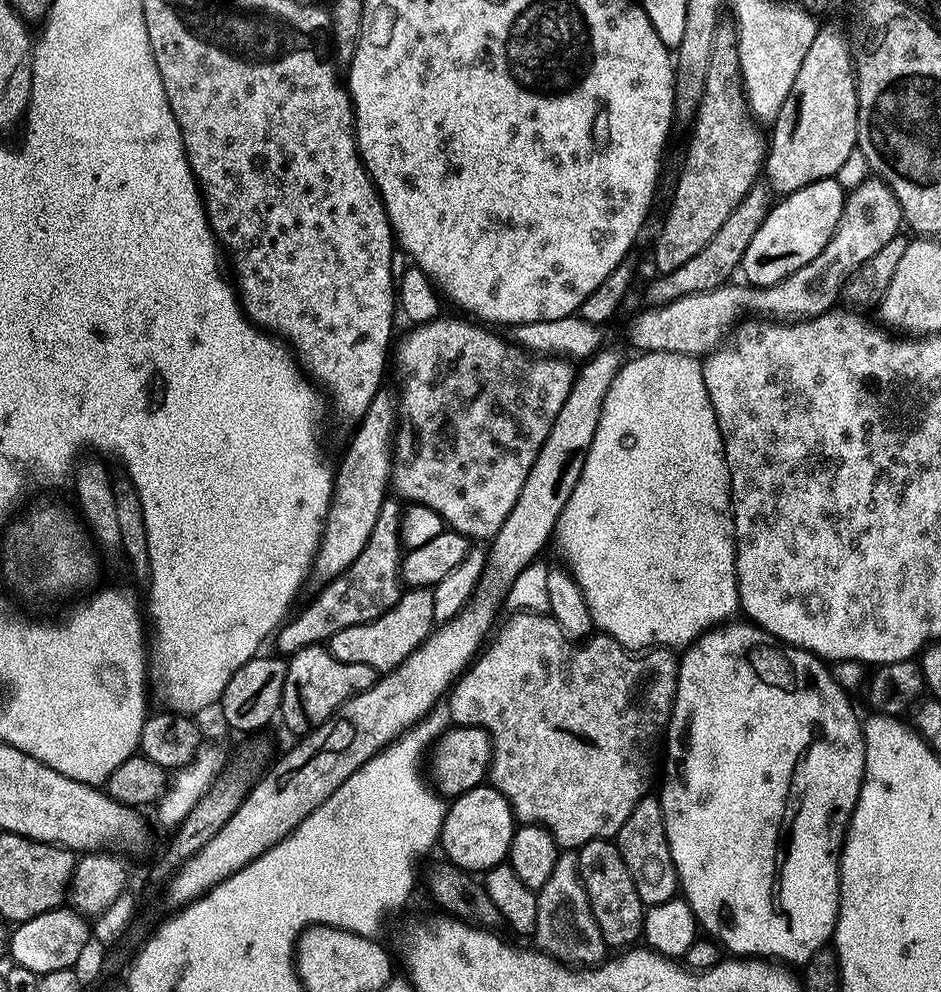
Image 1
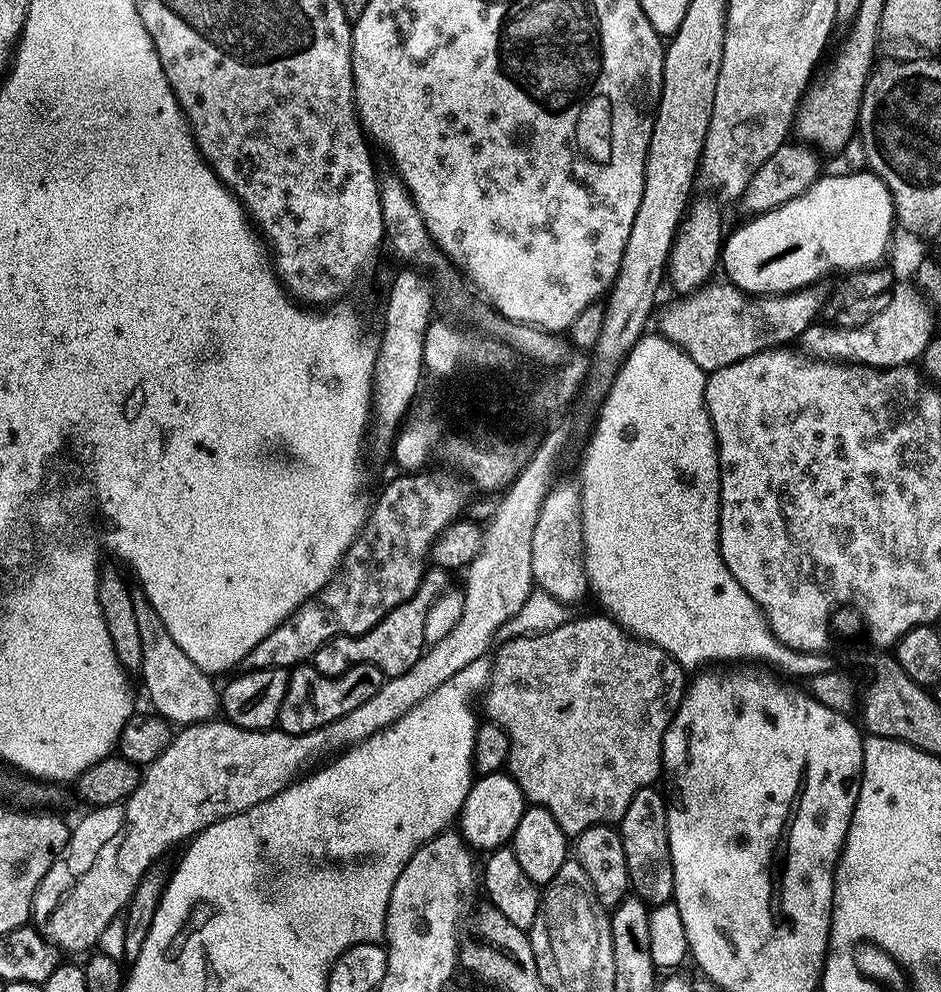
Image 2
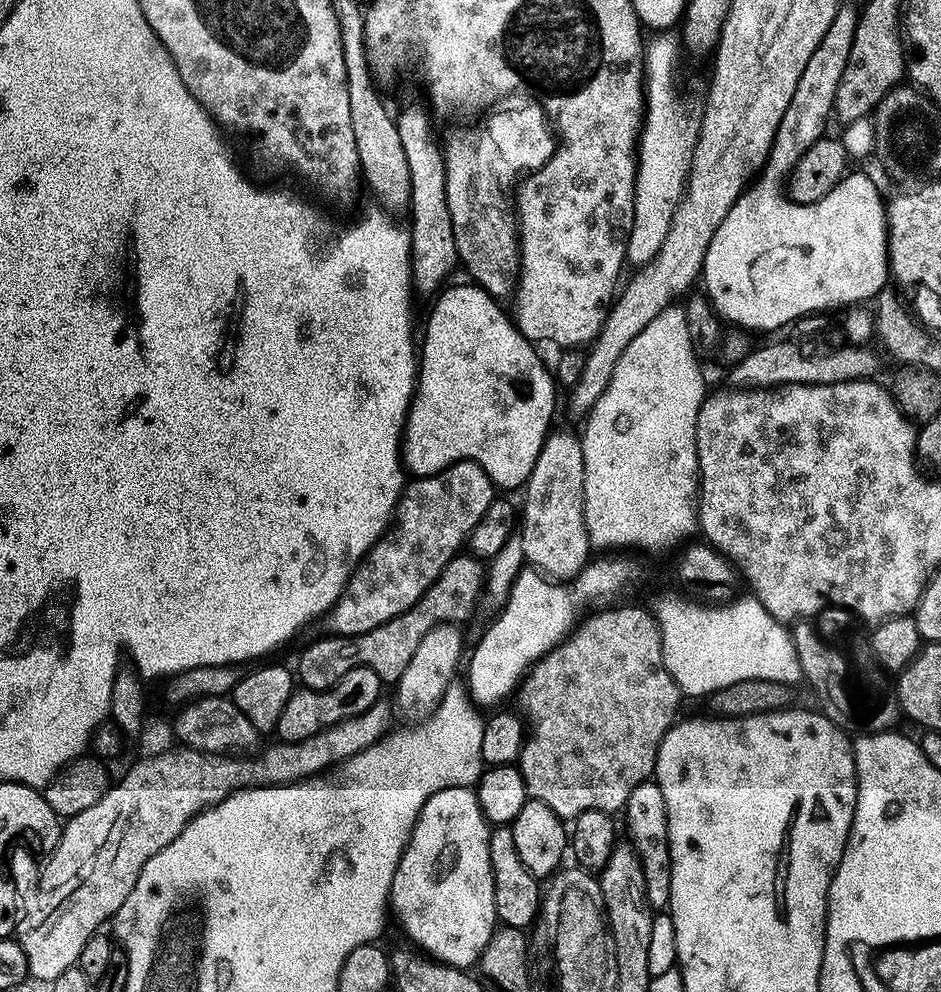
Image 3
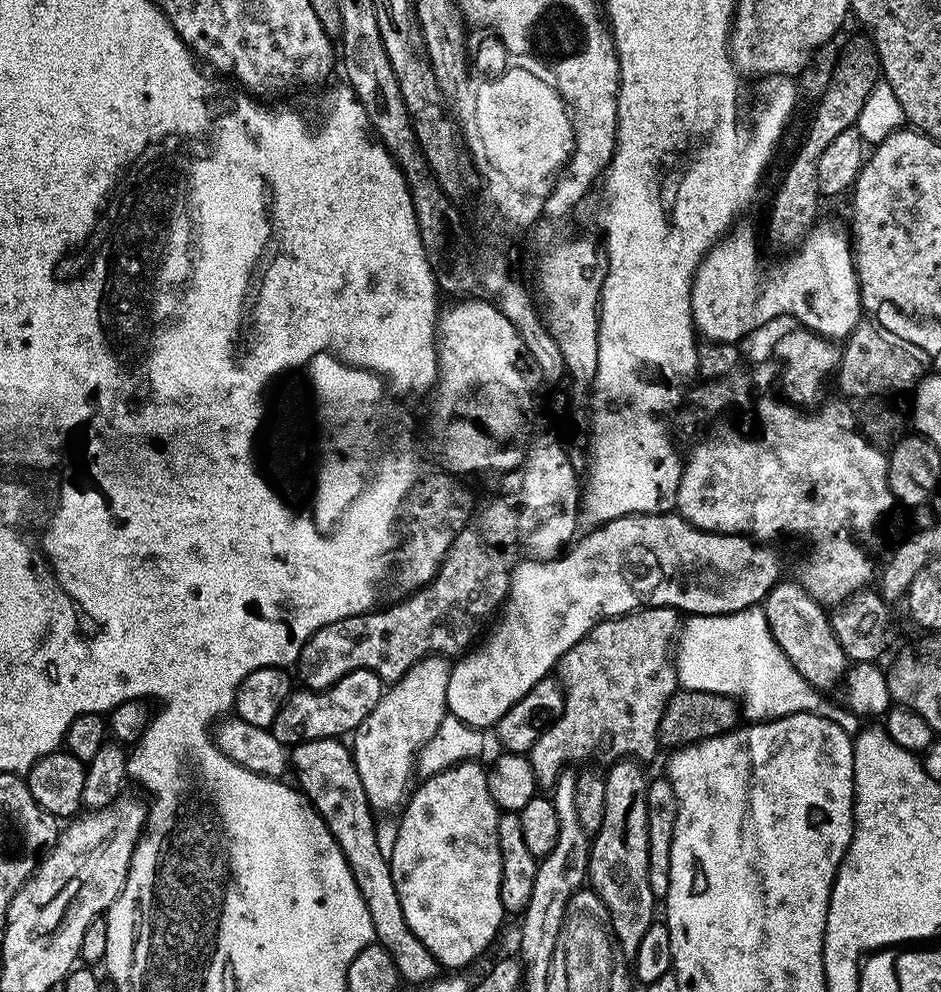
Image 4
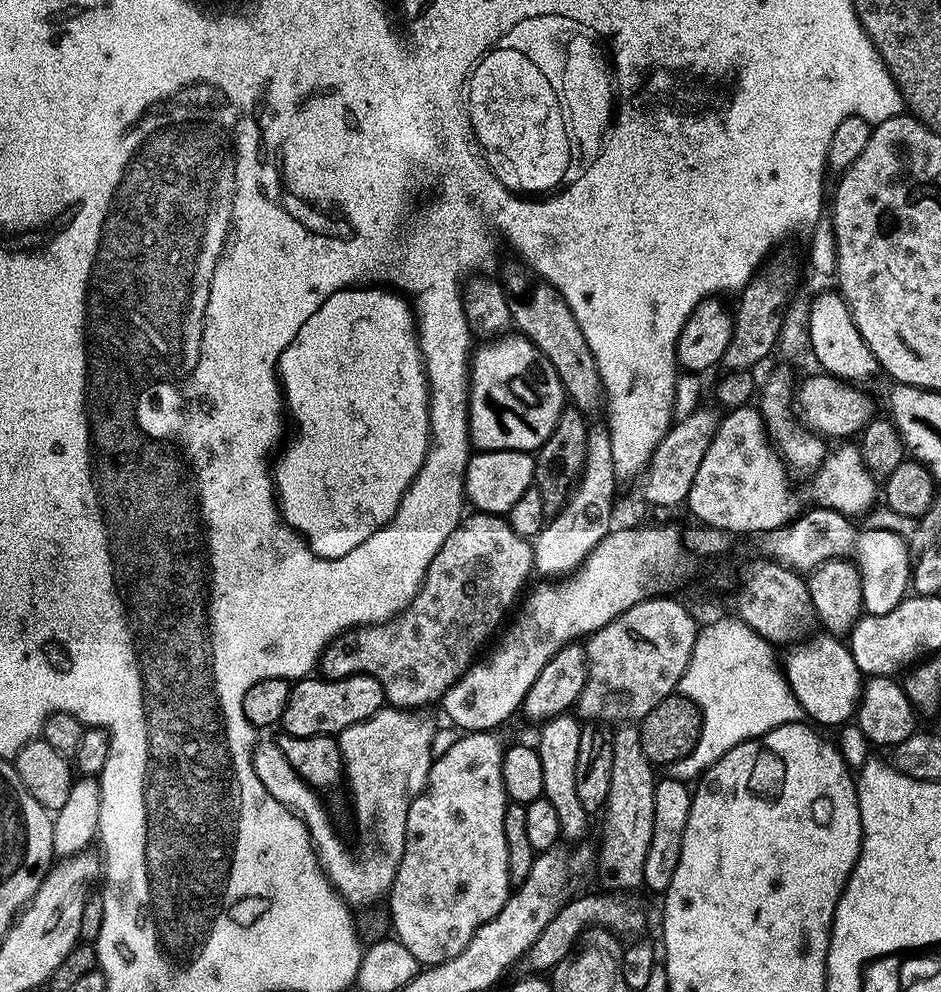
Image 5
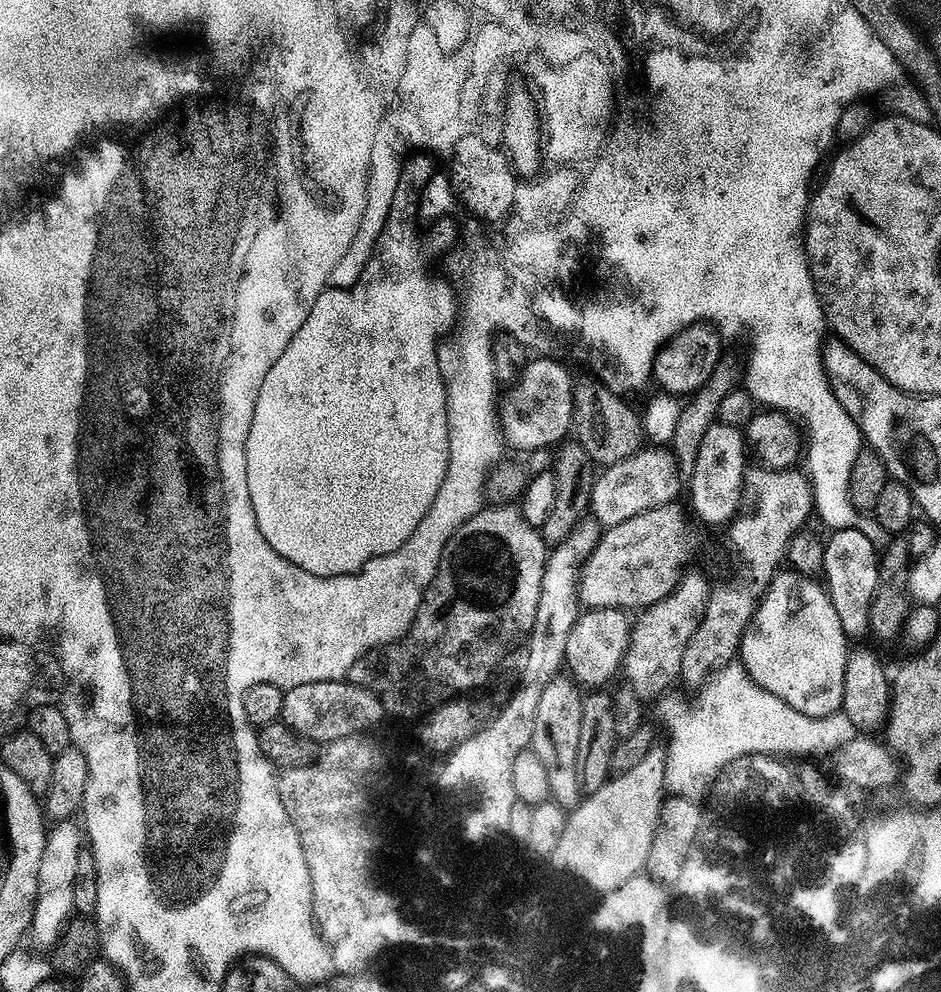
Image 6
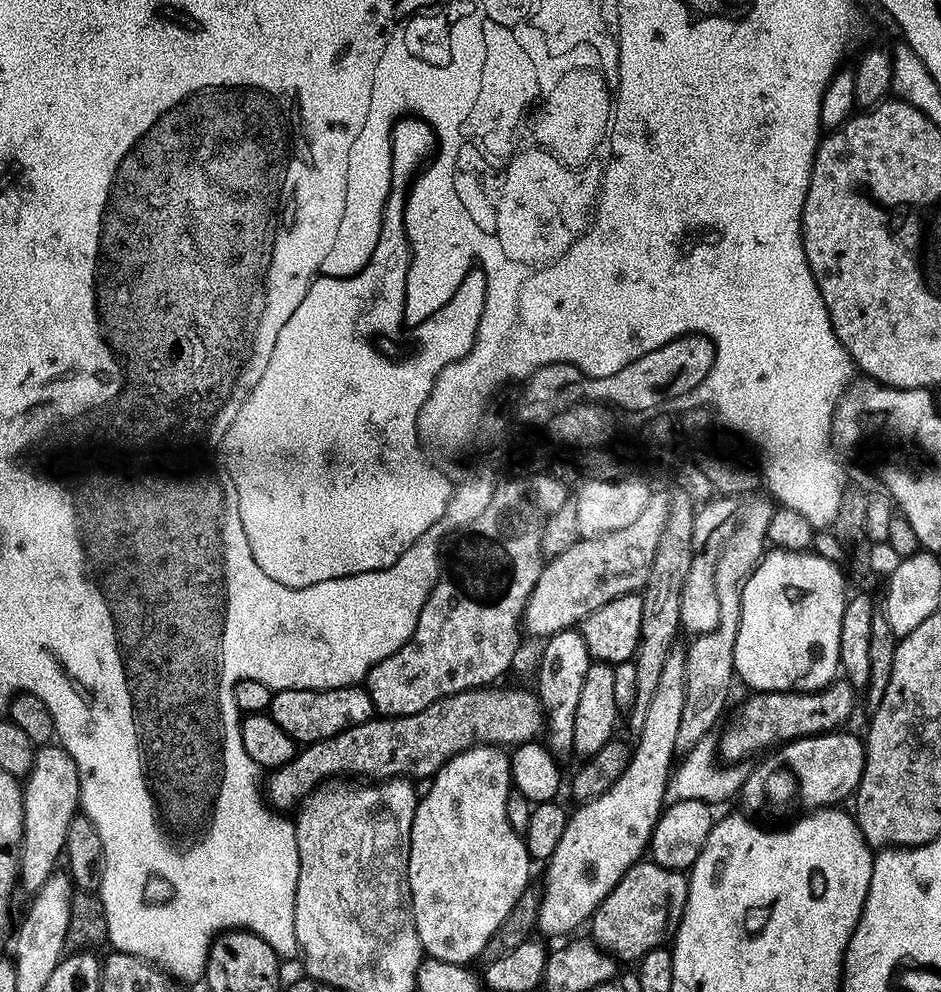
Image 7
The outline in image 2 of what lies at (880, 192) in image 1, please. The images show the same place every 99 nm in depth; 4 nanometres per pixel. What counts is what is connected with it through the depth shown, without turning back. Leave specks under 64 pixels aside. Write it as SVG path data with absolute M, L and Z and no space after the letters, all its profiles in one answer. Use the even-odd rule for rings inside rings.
M712 282L691 295L676 299L656 316L657 333L683 350L706 374L767 348L797 341L817 321L826 297L818 286L795 293L753 296L730 282Z

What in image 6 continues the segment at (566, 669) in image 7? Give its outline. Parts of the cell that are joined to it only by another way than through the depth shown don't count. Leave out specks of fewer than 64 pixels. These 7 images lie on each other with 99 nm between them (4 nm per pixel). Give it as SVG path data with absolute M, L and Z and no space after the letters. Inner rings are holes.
M557 674L543 687L534 709L530 750L537 755L545 769L549 783L548 795L556 804L571 810L580 803L582 793L577 780L579 723L581 721L581 693L569 675Z

